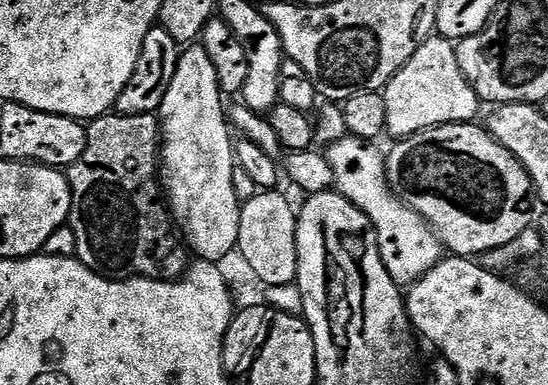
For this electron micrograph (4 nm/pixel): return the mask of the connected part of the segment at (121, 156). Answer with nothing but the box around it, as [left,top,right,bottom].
[66,111,189,281]

